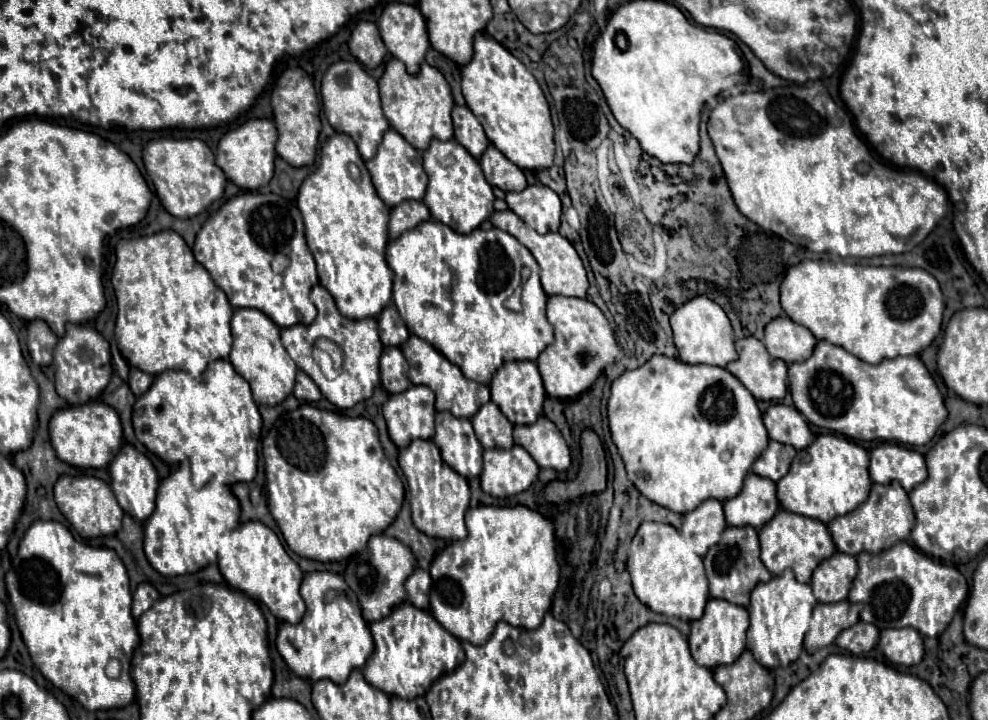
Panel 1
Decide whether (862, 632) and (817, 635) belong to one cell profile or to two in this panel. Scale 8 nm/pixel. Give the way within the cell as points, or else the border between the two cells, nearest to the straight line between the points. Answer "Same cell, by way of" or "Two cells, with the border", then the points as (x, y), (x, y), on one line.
Two cells, with the border (834, 644), (835, 639), (838, 637), (838, 634), (842, 633), (842, 630), (845, 630), (846, 628), (851, 628), (860, 620)

